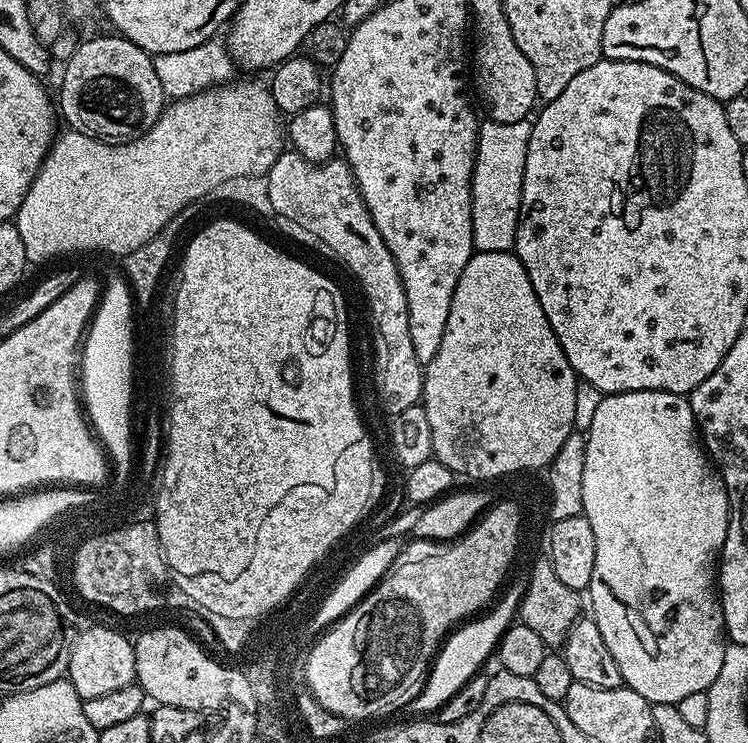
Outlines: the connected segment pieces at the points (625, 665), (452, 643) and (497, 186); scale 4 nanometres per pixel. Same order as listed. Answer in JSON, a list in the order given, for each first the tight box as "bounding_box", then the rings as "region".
[{"bounding_box":[582,390,728,704],"region":[[[638,390],[637,392],[614,392],[605,394],[602,402],[598,402],[598,410],[594,413],[594,419],[590,422],[584,441],[586,446],[586,467],[582,469],[582,506],[584,507],[584,517],[590,522],[594,530],[594,546],[596,547],[596,557],[594,558],[594,574],[590,578],[590,586],[586,590],[586,596],[592,599],[591,619],[596,621],[598,630],[602,630],[602,639],[606,641],[606,647],[610,649],[610,654],[614,654],[614,662],[618,662],[618,670],[622,670],[622,678],[627,687],[634,689],[642,698],[646,698],[648,703],[654,704],[674,704],[682,702],[690,694],[707,692],[708,687],[718,678],[718,670],[722,670],[722,658],[726,647],[726,633],[724,630],[724,611],[720,609],[720,597],[718,595],[718,561],[720,551],[726,542],[726,530],[728,529],[728,492],[724,488],[724,481],[720,479],[720,473],[714,467],[703,443],[702,437],[696,427],[696,419],[692,413],[692,406],[687,395],[678,392],[663,392],[662,390]]]},{"bounding_box":[409,577,527,716],"region":[[[525,577],[516,579],[505,587],[506,592],[497,599],[498,604],[486,615],[471,619],[457,627],[440,646],[425,680],[423,690],[409,704],[409,711],[416,716],[426,716],[435,713],[443,704],[458,692],[462,687],[484,665],[482,665],[497,649],[501,637],[506,629],[512,626],[520,609],[521,598],[525,594],[527,579]]]},{"bounding_box":[472,119,532,252],"region":[[[485,119],[476,134],[476,161],[472,167],[472,247],[478,252],[512,252],[520,217],[526,150],[532,133],[527,119],[506,125]]]}]

